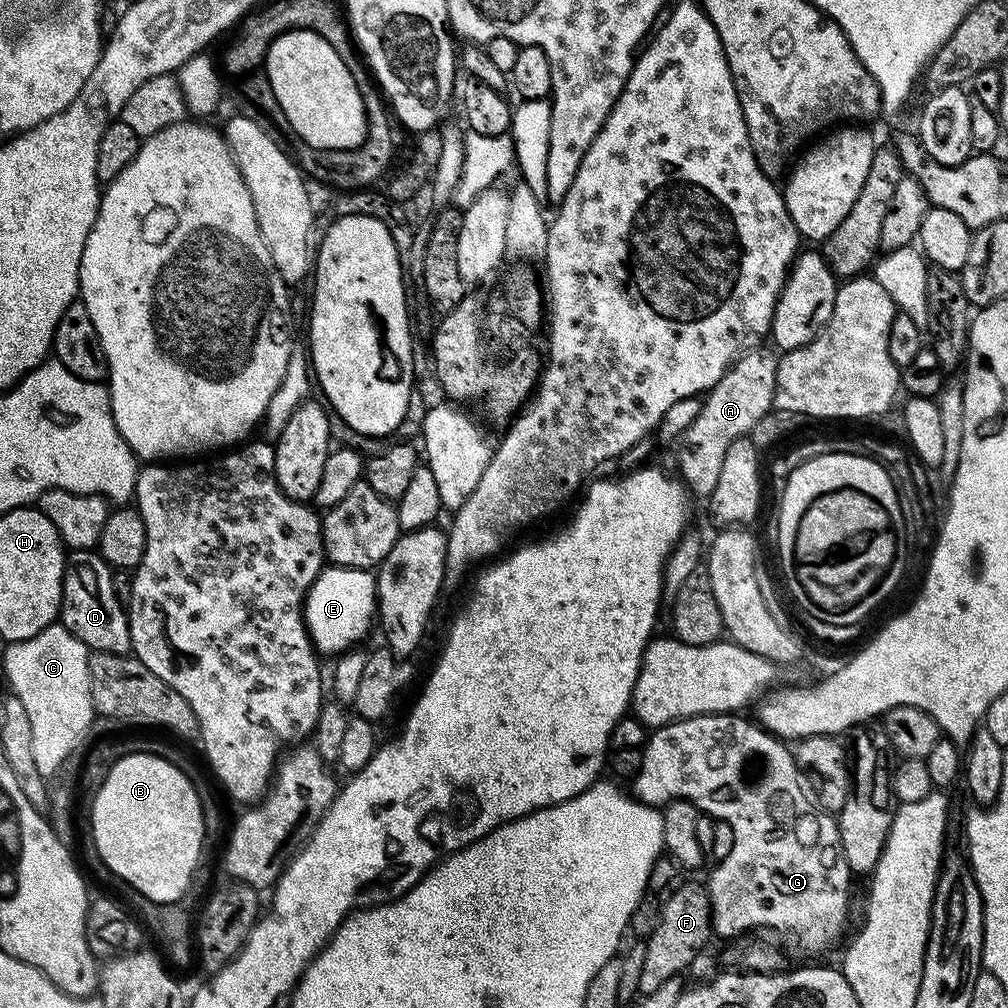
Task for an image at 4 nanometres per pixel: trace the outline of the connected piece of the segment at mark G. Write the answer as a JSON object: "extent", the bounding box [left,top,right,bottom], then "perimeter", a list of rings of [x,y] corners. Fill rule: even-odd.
{"extent":[631,714,854,952],"perimeter":[[[705,714],[703,716],[685,716],[683,720],[673,720],[670,724],[664,724],[655,729],[647,737],[642,749],[644,757],[640,763],[640,769],[631,777],[631,791],[635,799],[642,804],[653,806],[667,806],[674,800],[688,800],[701,813],[707,814],[713,820],[725,820],[734,830],[734,846],[730,846],[730,854],[726,862],[717,863],[712,877],[706,880],[708,897],[712,903],[712,930],[717,937],[732,936],[728,938],[740,938],[745,934],[752,934],[755,928],[773,928],[776,932],[789,932],[792,936],[798,936],[806,949],[818,952],[826,947],[836,935],[844,928],[844,922],[848,914],[848,891],[852,888],[854,873],[848,867],[844,847],[840,841],[840,826],[835,819],[825,818],[818,809],[808,800],[804,793],[802,773],[797,765],[793,749],[778,736],[773,736],[766,728],[761,728],[759,723],[751,719],[743,720],[740,714]]]}

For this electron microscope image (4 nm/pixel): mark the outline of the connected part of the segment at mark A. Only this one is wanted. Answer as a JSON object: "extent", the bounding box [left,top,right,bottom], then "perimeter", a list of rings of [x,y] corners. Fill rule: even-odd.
{"extent":[679,350,777,497],"perimeter":[[[749,350],[739,360],[732,362],[732,367],[725,372],[723,378],[708,389],[698,416],[679,441],[679,475],[693,497],[711,497],[714,486],[718,486],[718,473],[722,470],[726,450],[730,450],[736,440],[745,439],[763,416],[773,411],[777,357],[760,351]]]}

